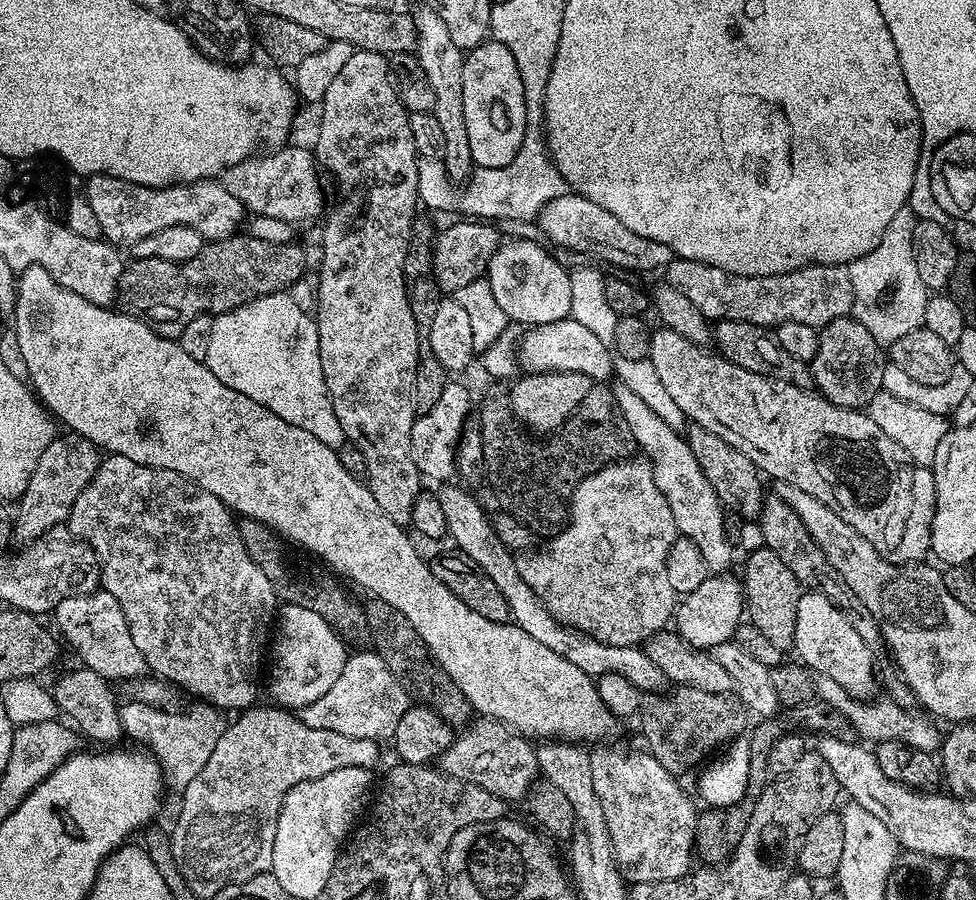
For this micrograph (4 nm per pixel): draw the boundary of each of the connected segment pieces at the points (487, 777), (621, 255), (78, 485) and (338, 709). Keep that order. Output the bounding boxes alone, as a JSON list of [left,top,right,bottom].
[[438,718,541,802],[538,194,674,272],[14,434,101,542],[298,650,410,742]]

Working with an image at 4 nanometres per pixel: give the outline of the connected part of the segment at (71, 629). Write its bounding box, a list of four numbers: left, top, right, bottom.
[54,590,145,682]

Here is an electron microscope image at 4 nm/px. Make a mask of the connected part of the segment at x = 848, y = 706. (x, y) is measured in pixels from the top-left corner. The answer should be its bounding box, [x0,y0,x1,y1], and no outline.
[814,675,942,753]

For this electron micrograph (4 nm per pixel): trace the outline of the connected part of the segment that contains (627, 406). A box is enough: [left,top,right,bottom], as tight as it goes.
[611,382,734,574]

